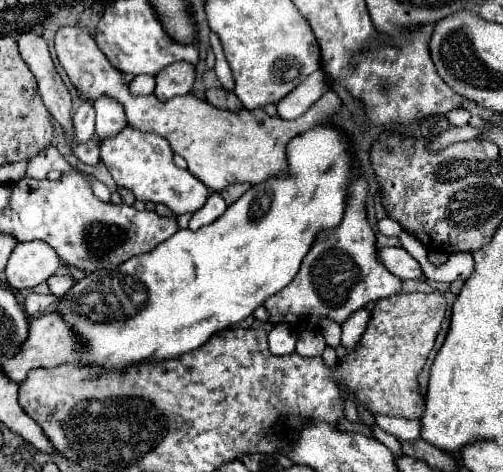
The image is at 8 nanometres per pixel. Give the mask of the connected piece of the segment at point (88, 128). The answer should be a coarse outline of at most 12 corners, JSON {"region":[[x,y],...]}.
{"region":[[84,102],[73,115],[73,141],[95,135],[95,109]]}

